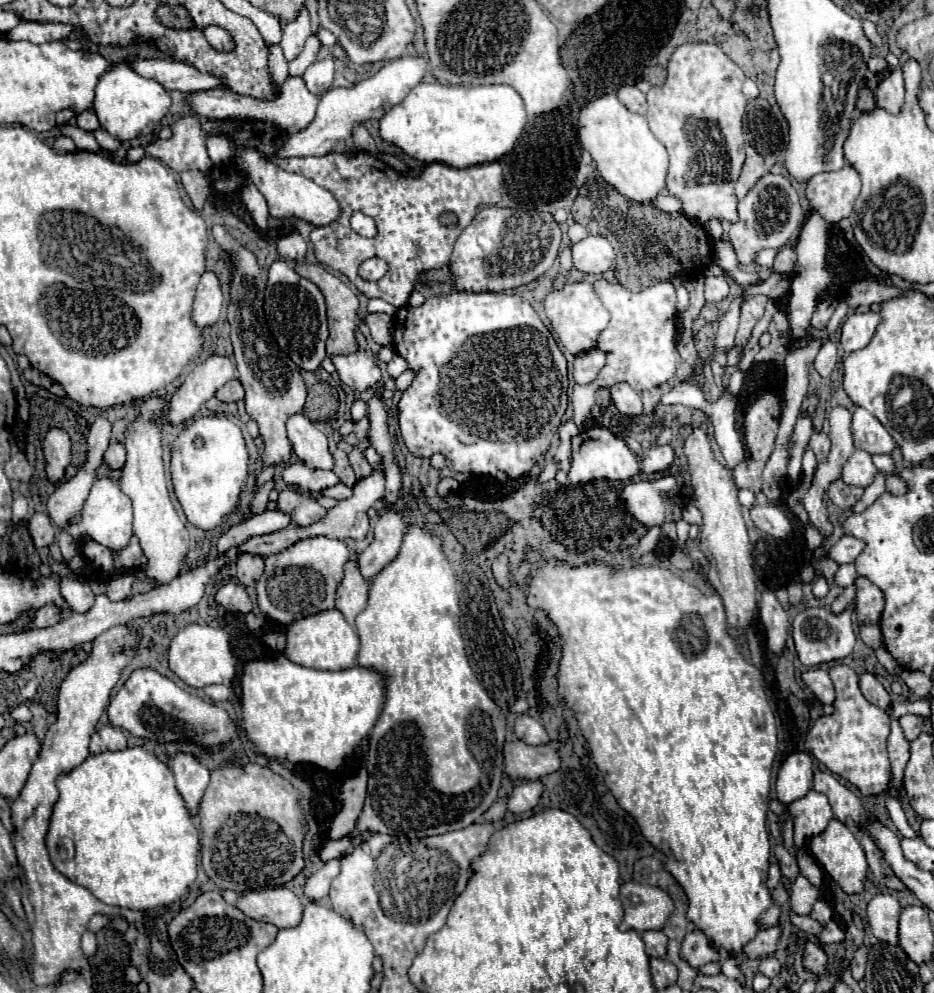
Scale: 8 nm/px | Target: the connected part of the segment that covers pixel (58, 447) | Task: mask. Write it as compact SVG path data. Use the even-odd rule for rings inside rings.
M50 428L44 438L44 456L46 456L46 476L52 484L64 478L66 466L70 464L72 450L70 450L70 436L62 428Z

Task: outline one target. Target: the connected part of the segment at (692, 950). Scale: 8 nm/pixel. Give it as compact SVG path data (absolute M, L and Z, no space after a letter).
M692 930L682 942L682 958L692 968L702 968L708 962L720 960L720 948L716 948L702 930Z

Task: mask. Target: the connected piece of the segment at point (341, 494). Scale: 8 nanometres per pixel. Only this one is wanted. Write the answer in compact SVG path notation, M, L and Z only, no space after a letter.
M340 482L340 484L332 486L332 488L322 490L322 496L330 496L330 498L336 498L336 500L344 500L344 498L352 496L352 488L348 488L348 486L344 486L344 484Z

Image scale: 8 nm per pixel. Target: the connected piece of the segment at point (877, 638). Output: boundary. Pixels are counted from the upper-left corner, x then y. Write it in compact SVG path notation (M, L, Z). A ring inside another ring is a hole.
M878 624L862 626L862 628L860 628L860 636L862 636L862 640L864 640L868 646L872 646L874 650L876 650L878 646L882 646L882 632L880 632L880 626L878 626Z

